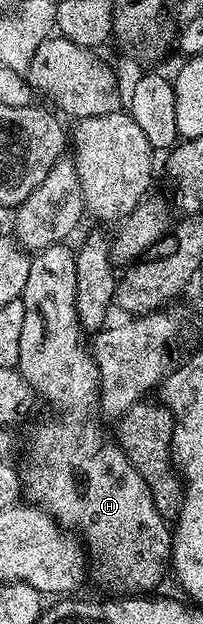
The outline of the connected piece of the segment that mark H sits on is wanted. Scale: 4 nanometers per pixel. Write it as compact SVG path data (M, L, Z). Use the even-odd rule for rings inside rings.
M66 243L61 244L54 244L53 246L49 246L45 250L41 250L40 252L34 253L34 255L31 256L31 265L29 266L29 279L25 282L25 290L22 294L22 301L23 305L25 306L25 323L23 325L23 329L21 330L21 354L19 355L19 363L17 365L17 371L22 374L22 376L25 378L25 382L27 385L31 388L32 393L36 397L40 396L41 399L44 400L45 403L48 404L51 408L59 408L55 412L55 416L51 416L48 418L48 420L43 420L40 422L40 424L35 424L31 428L31 433L27 436L27 465L22 465L21 468L21 488L22 491L25 493L26 499L28 501L34 502L36 505L39 506L45 506L45 511L59 523L64 529L72 530L71 528L76 528L77 531L80 532L81 535L83 535L82 543L86 545L88 549L89 547L92 548L93 551L96 552L95 556L95 564L97 567L99 567L99 576L103 580L107 580L107 584L109 587L112 588L112 593L115 594L151 594L156 591L155 587L158 586L159 583L162 582L163 579L166 578L166 576L169 576L169 573L172 571L171 566L171 533L173 531L172 525L168 523L168 521L165 519L164 513L160 512L158 506L155 504L155 496L153 493L149 490L149 486L145 482L145 478L142 476L142 474L136 470L136 468L133 466L133 462L129 462L129 458L126 456L126 454L123 453L122 448L119 447L118 444L115 443L114 439L109 438L109 432L107 429L107 432L105 429L102 428L101 425L99 425L100 417L97 415L97 409L99 408L99 371L97 370L95 366L95 357L93 355L92 349L90 347L87 348L85 345L83 345L83 336L84 333L81 331L79 327L79 319L77 318L77 312L75 310L75 299L77 298L77 266L75 265L75 258L72 252L72 249L67 249L68 245Z

